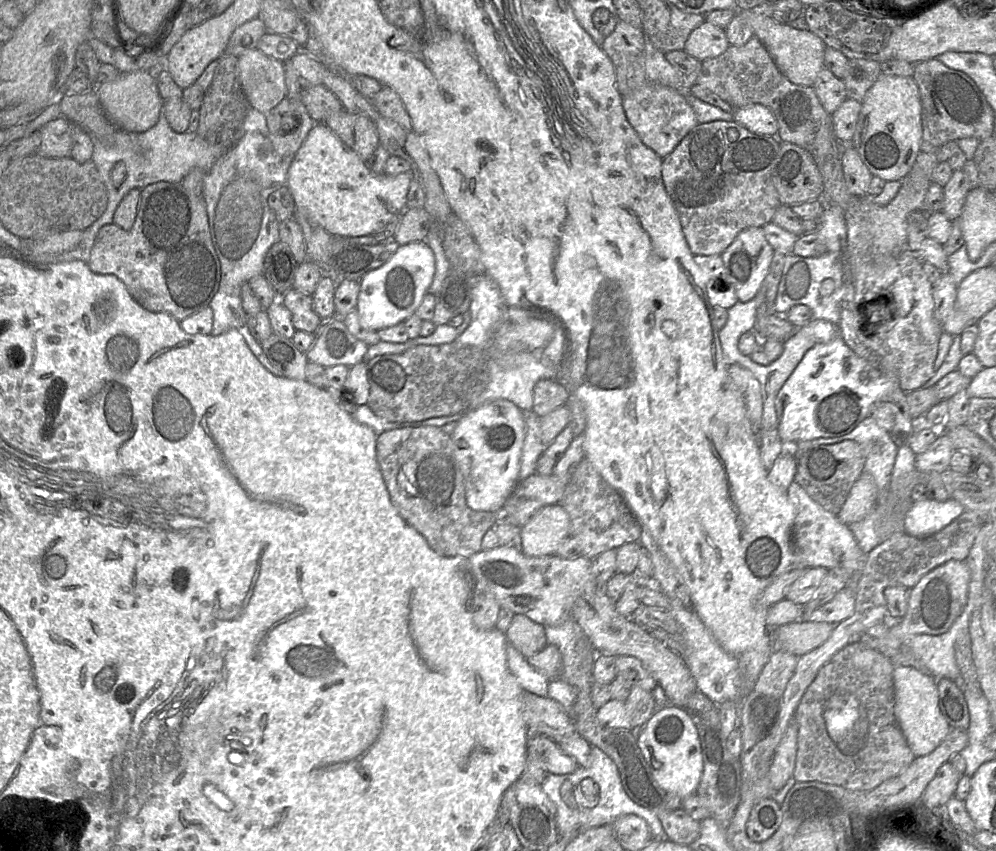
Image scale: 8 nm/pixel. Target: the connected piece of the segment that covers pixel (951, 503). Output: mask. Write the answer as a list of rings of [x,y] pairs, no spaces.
[[[925,498],[907,507],[903,516],[903,531],[923,538],[940,531],[964,511],[962,504],[953,498],[942,502]]]

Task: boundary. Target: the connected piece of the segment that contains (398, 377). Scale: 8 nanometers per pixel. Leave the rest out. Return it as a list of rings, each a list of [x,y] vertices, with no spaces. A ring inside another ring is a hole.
[[[457,341],[415,345],[400,354],[376,356],[366,363],[369,396],[366,405],[389,422],[421,421],[454,415],[467,408],[489,381],[488,353]]]

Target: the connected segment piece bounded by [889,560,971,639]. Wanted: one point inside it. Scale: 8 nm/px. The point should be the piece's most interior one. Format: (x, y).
(939, 597)

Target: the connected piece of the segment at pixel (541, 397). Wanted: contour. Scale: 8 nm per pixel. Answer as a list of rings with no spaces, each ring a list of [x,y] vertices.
[[[542,379],[534,387],[532,410],[538,416],[545,416],[566,404],[569,398],[569,391],[557,380]]]

